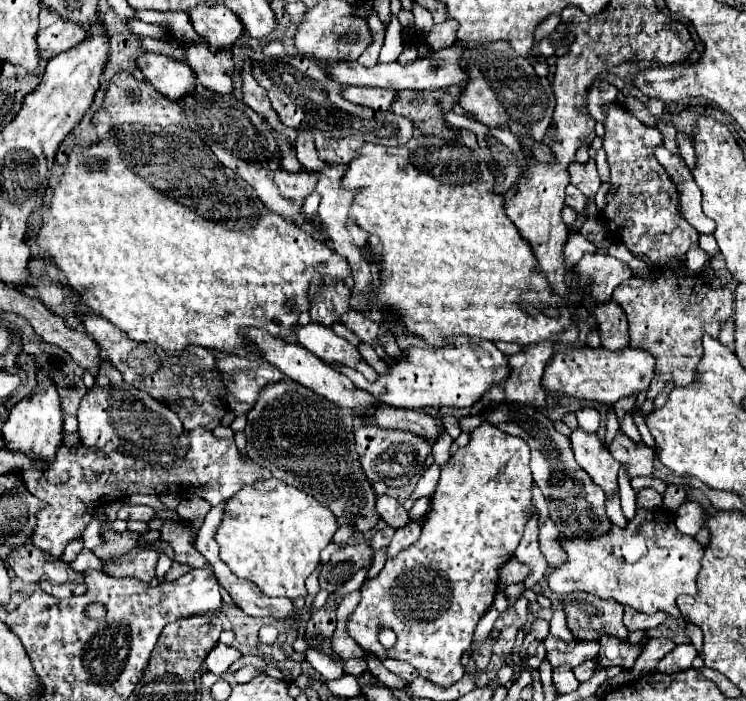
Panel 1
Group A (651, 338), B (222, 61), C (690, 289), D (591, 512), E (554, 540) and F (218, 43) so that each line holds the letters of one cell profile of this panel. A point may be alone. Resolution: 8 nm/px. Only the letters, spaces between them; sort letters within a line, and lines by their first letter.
A C
B
D
E
F

